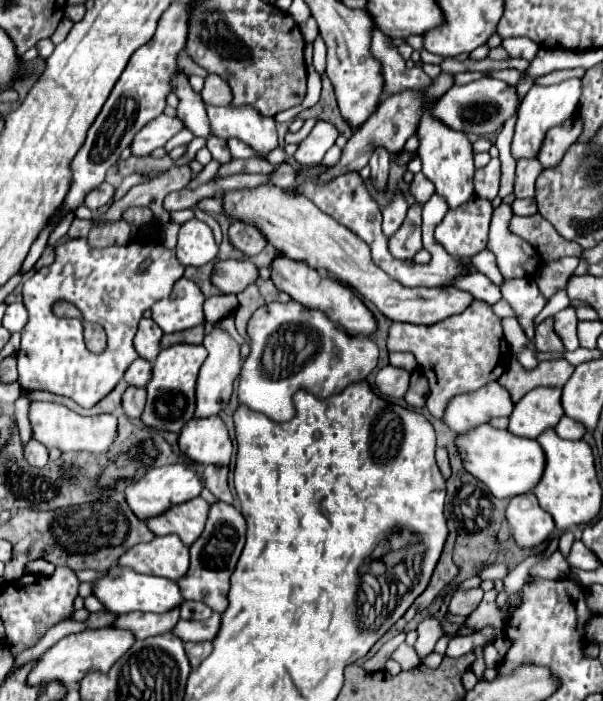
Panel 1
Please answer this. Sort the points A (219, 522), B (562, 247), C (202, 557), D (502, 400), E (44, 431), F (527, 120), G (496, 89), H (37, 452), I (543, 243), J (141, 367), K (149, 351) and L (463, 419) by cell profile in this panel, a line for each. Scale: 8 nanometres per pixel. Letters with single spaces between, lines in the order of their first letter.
A C
B I
D L
E
F
G
H
J
K

